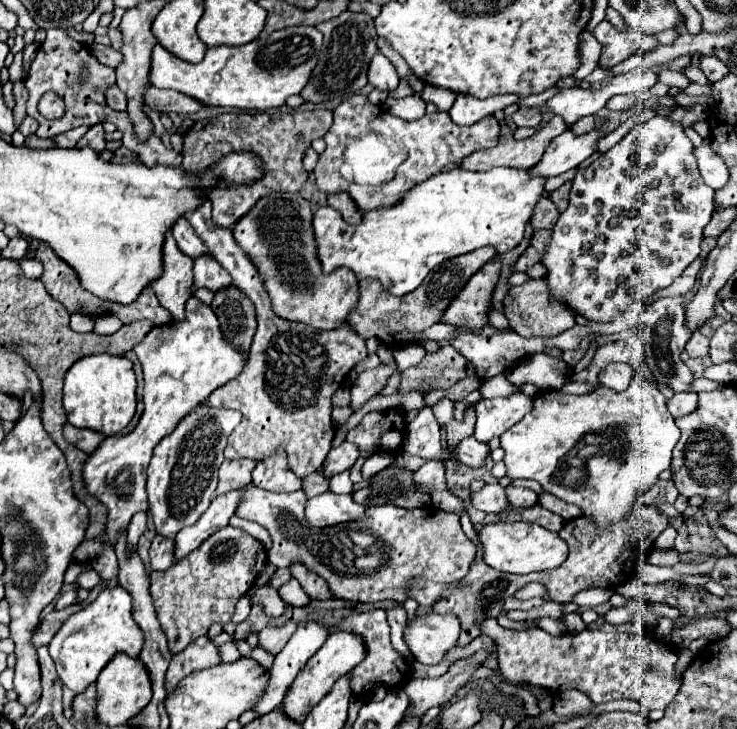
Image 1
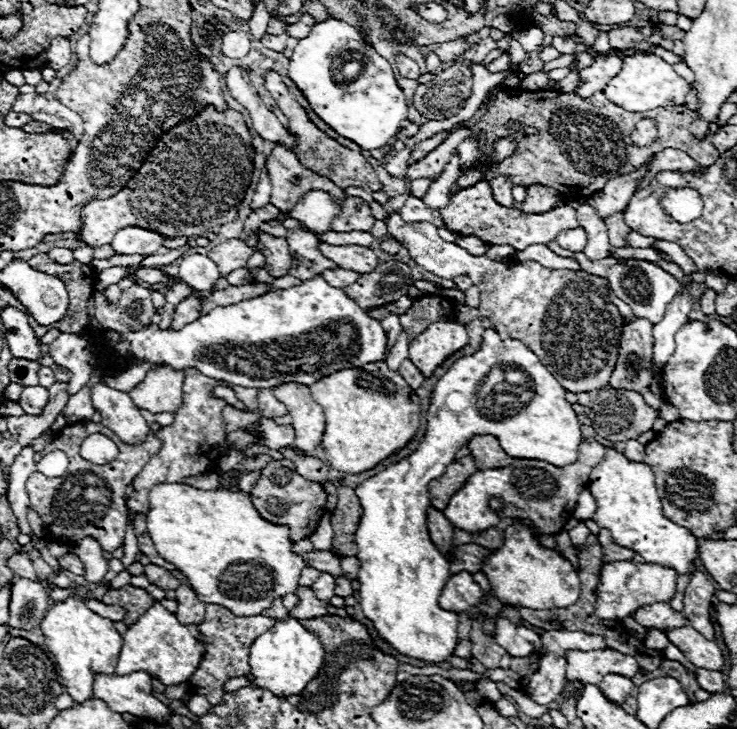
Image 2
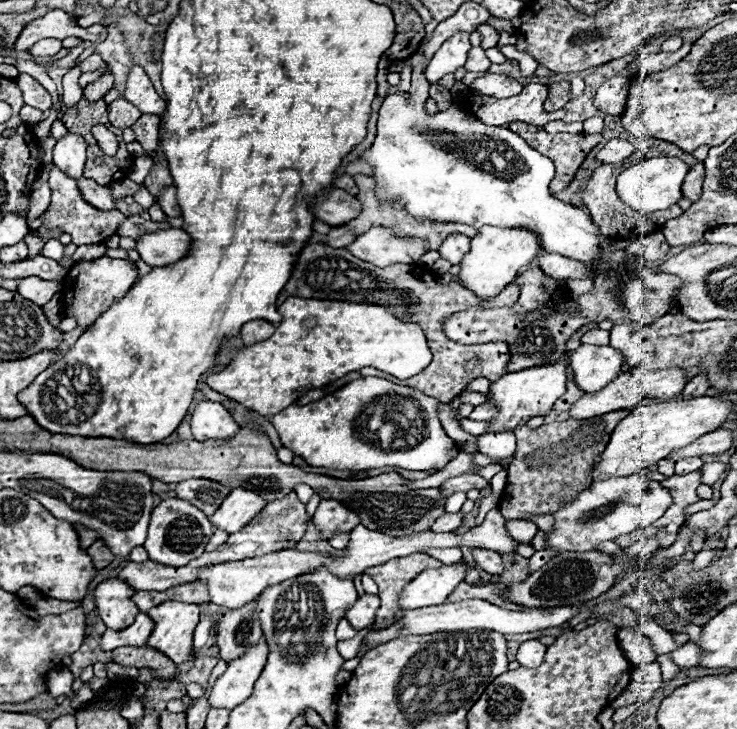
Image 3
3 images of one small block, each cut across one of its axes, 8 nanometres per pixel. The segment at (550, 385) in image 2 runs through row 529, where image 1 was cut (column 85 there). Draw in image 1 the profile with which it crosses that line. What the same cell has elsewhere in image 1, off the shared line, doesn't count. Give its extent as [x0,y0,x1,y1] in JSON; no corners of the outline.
[64,356,136,436]

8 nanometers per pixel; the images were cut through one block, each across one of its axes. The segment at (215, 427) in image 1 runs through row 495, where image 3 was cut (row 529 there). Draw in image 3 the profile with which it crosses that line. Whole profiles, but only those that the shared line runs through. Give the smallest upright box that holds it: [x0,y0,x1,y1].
[144,496,214,568]

